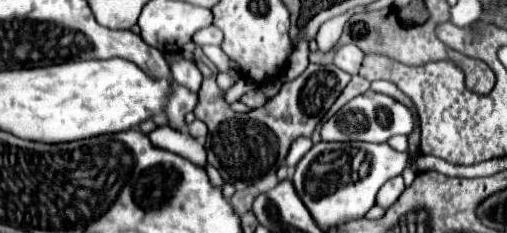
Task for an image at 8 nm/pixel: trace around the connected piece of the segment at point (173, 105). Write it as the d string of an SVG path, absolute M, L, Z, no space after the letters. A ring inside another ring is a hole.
M172 79L172 85L174 85L174 93L172 93L172 99L168 103L168 113L166 117L170 119L170 127L182 131L186 127L184 123L184 115L194 111L194 107L198 105L198 95L188 91L186 87L178 85L174 79Z

